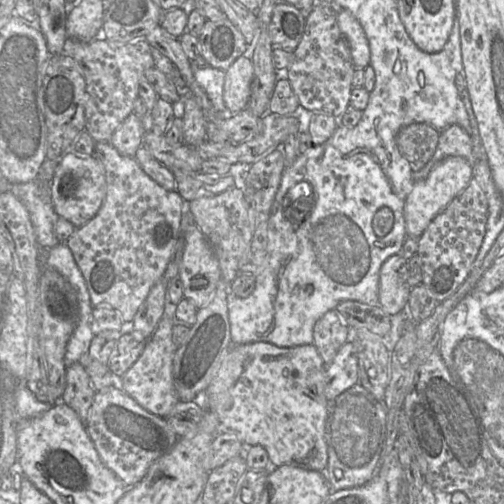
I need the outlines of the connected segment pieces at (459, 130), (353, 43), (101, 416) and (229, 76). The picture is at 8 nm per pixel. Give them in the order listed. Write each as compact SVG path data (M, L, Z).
M458 124L448 126L440 132L436 150L431 159L419 171L412 172L413 183L424 180L431 170L450 156L460 156L473 164L472 141L467 131Z
M339 10L337 23L344 35L355 69L365 69L370 64L370 48L362 26L348 10Z
M113 386L94 394L85 429L102 462L128 488L138 484L150 466L179 439L165 418L150 413L122 389Z
M238 57L224 71L223 101L227 114L236 114L246 109L251 81L253 78L253 65L249 58Z

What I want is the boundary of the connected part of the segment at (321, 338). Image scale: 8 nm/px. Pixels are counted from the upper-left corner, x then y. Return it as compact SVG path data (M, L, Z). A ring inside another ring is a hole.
M335 310L327 311L314 325L313 343L325 365L329 365L347 342L349 326Z

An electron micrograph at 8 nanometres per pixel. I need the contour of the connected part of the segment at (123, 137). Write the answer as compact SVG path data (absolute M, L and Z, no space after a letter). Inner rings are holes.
M132 113L112 134L109 143L123 156L134 157L143 145L145 122Z

